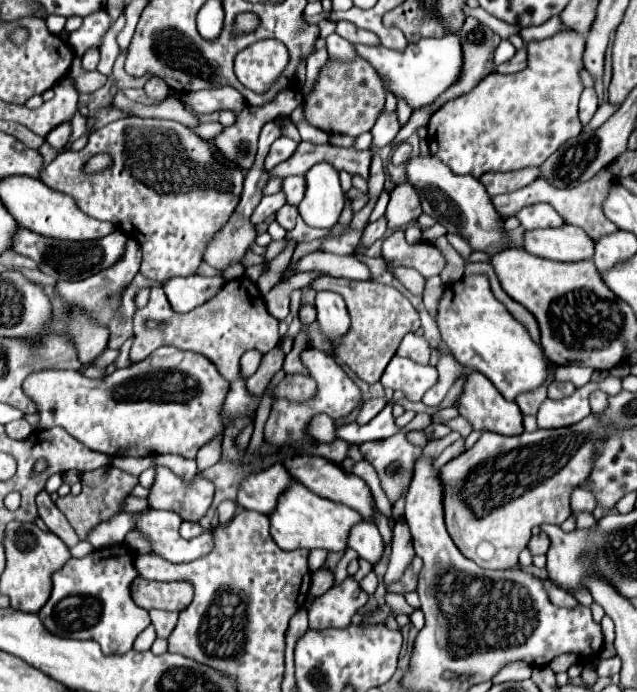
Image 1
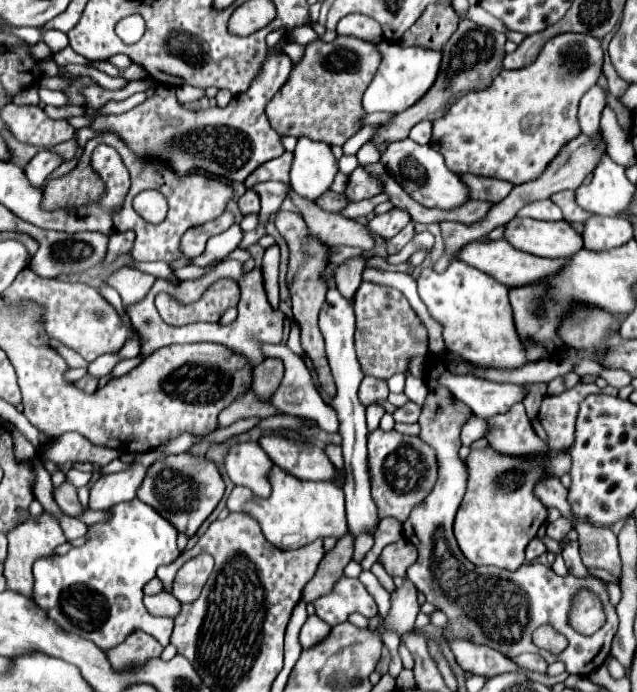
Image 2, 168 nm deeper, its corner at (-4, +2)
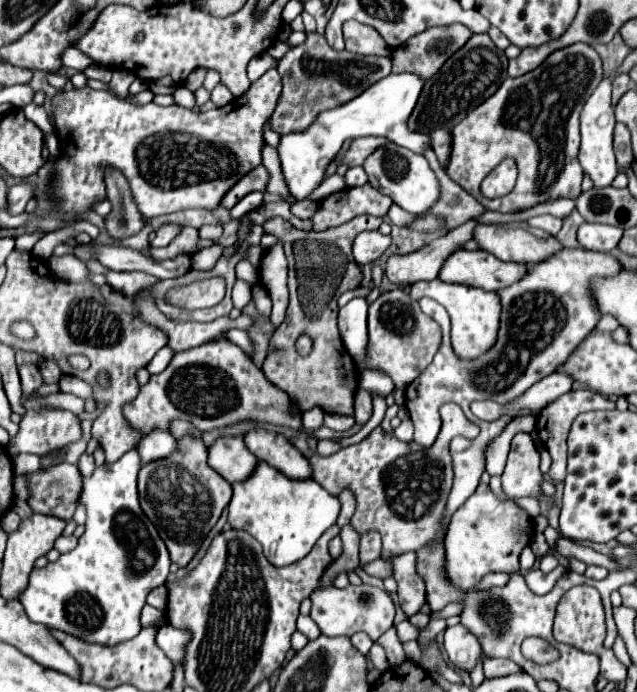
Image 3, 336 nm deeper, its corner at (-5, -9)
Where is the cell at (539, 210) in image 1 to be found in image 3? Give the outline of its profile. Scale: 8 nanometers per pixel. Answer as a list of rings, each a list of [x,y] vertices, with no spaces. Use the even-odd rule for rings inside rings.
[[[544,214],[544,216],[528,218],[528,226],[542,228],[542,230],[546,230],[548,234],[558,234],[560,228],[562,228],[562,220],[560,220],[560,218],[554,218],[554,216],[550,216],[550,214]]]

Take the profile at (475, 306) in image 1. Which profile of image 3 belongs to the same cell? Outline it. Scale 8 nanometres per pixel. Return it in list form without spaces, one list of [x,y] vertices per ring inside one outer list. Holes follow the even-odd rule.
[[[436,278],[436,280],[422,280],[422,282],[412,284],[410,298],[420,300],[422,296],[436,300],[450,314],[452,348],[460,360],[476,360],[484,356],[496,344],[498,330],[500,330],[500,312],[502,312],[500,296],[496,292],[486,292],[486,290],[478,290],[472,286],[462,286],[462,284],[448,284]]]

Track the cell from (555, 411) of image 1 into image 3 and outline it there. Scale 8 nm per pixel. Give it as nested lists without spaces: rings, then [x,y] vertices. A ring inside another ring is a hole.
[[[582,388],[582,390],[570,390],[568,394],[560,396],[558,400],[550,402],[540,414],[538,414],[538,422],[536,422],[536,430],[538,430],[538,436],[542,438],[544,446],[548,448],[550,456],[552,456],[552,466],[548,471],[548,475],[555,482],[564,481],[567,474],[567,458],[568,458],[568,446],[567,438],[568,432],[570,432],[570,426],[574,422],[574,418],[582,412],[588,412],[588,410],[612,410],[616,408],[616,402],[612,402],[610,398],[590,390],[590,388]]]

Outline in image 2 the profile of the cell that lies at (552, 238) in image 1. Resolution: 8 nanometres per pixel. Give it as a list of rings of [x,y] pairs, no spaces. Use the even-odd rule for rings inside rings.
[[[513,217],[505,223],[503,239],[517,251],[549,259],[565,259],[577,253],[577,249],[583,249],[583,237],[567,221]]]

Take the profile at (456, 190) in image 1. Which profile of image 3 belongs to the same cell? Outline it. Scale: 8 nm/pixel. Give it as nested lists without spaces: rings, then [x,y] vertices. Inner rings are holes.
[[[394,142],[374,150],[372,156],[368,156],[364,170],[368,174],[368,182],[378,188],[382,194],[390,196],[400,208],[404,208],[410,214],[426,214],[438,200],[440,200],[440,182],[430,170],[426,158],[422,154],[410,152]]]

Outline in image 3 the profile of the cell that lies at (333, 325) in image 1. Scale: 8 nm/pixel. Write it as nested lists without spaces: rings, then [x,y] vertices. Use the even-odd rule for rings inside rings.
[[[338,414],[324,416],[324,426],[328,426],[330,430],[336,430],[336,432],[346,432],[346,430],[350,430],[354,424],[356,424],[354,416],[338,416]]]

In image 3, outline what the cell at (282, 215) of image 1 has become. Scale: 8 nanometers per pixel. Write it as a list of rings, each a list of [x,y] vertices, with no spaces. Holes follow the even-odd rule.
[[[358,216],[338,228],[328,228],[324,232],[296,230],[284,218],[272,218],[264,224],[266,234],[276,236],[284,244],[288,258],[290,302],[286,318],[272,338],[270,354],[266,356],[262,372],[272,384],[288,392],[288,396],[294,398],[302,410],[320,406],[324,412],[334,414],[354,412],[352,404],[358,386],[358,370],[352,356],[342,348],[342,340],[336,328],[336,300],[342,292],[354,290],[362,280],[360,266],[352,256],[354,238],[364,230],[378,230],[380,224],[382,218],[374,216]],[[300,334],[310,334],[314,338],[314,350],[308,356],[300,356],[296,352],[294,342]]]

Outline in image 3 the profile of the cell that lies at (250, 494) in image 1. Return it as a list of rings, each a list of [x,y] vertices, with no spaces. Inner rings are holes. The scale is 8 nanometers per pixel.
[[[242,436],[218,438],[208,452],[208,464],[230,484],[248,480],[258,466],[258,458],[246,448]]]

